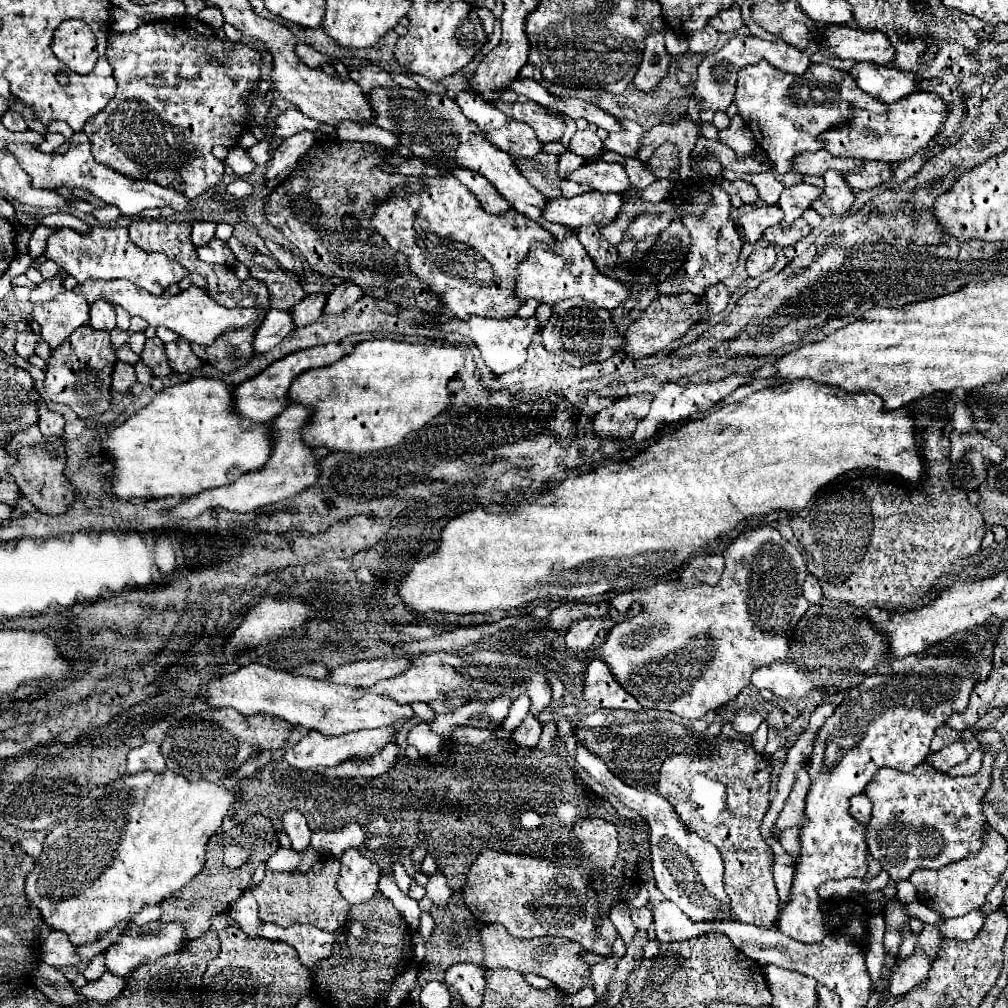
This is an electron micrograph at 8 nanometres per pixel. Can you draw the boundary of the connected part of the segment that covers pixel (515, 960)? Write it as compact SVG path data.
M486 925L480 931L482 947L484 947L484 963L486 969L516 969L518 973L534 973L540 977L550 979L556 987L566 993L578 993L582 987L582 977L588 975L588 965L578 961L578 953L586 951L580 943L572 943L570 939L552 939L552 937L538 937L538 939L516 939L512 937L502 925Z

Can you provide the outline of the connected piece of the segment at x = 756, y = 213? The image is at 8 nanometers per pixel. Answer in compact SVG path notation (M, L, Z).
M760 205L760 207L754 207L754 209L746 211L746 213L742 213L740 219L736 221L736 229L746 241L756 243L762 237L764 229L770 227L770 225L780 223L782 217L784 215L782 215L780 207L776 207L776 205Z

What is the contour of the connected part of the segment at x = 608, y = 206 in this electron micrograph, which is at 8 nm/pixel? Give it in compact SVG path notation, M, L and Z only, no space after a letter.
M588 191L572 199L548 199L544 207L544 221L562 223L566 227L578 229L582 225L608 225L612 223L622 207L618 193Z

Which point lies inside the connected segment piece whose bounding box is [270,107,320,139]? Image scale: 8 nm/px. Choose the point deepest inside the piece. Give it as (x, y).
(292, 120)

